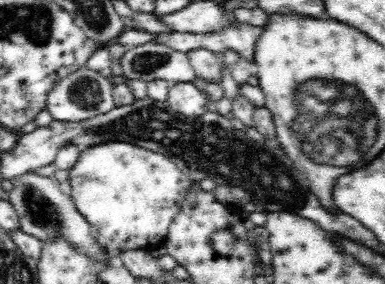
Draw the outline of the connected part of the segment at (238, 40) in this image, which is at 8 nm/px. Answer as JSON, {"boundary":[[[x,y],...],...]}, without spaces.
{"boundary":[[[233,23],[227,29],[219,33],[163,33],[155,35],[151,43],[167,45],[173,51],[179,53],[191,53],[197,49],[209,49],[213,53],[221,53],[225,49],[233,49],[239,55],[243,55],[247,61],[253,63],[253,51],[259,35],[263,33],[263,27],[253,27],[245,23]]]}

